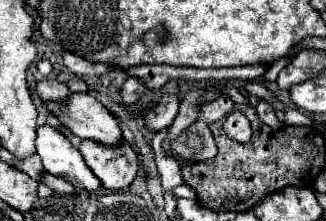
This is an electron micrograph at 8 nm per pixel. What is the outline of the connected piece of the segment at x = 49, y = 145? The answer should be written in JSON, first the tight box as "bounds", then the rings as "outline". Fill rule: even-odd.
{"bounds":[35,124,101,192],"outline":[[[49,124],[39,126],[35,144],[37,144],[37,154],[41,156],[41,162],[49,174],[71,180],[79,188],[91,192],[101,188],[99,178],[89,170],[81,152],[57,128]]]}

